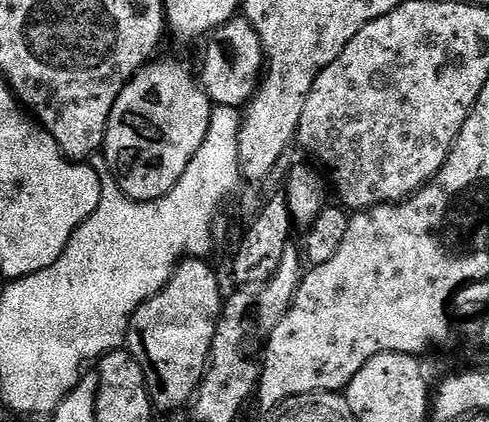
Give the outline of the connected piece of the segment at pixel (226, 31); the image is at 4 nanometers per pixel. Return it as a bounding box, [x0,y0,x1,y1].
[201,17,265,109]

